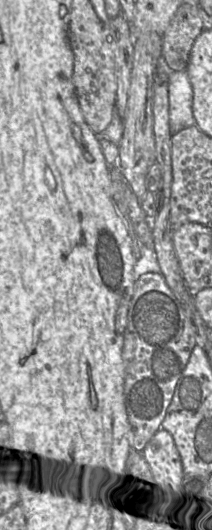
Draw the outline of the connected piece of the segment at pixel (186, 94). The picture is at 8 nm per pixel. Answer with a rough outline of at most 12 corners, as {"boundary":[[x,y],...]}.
{"boundary":[[186,71],[168,75],[171,134],[195,126]]}

